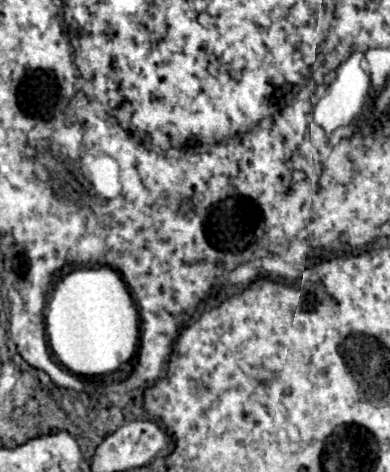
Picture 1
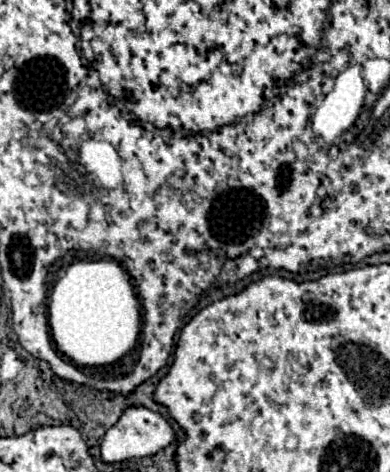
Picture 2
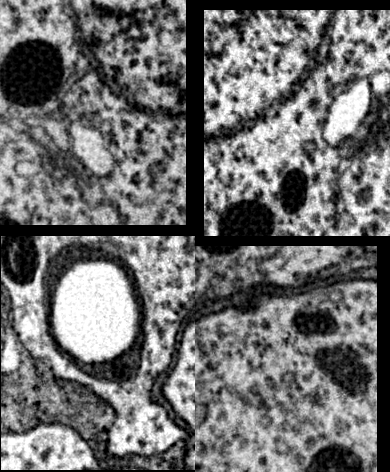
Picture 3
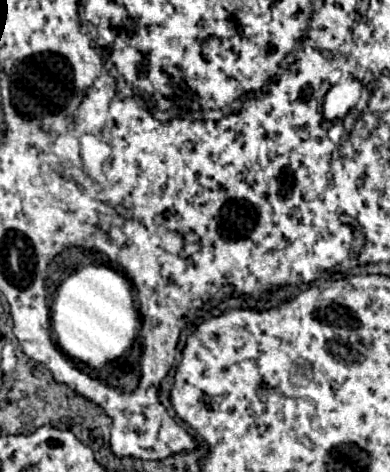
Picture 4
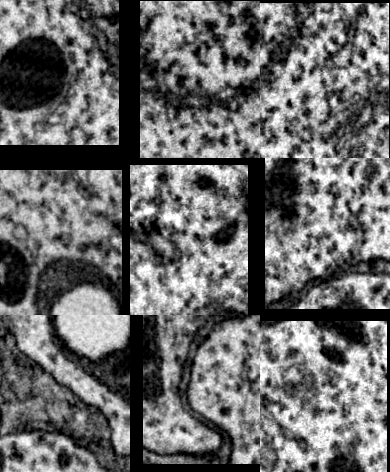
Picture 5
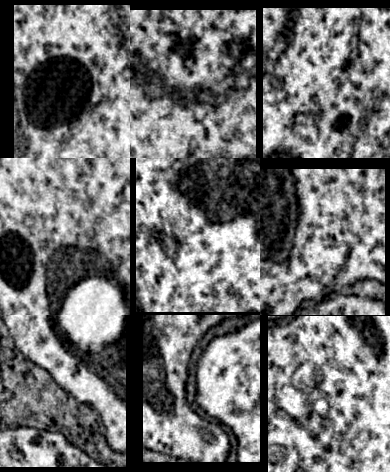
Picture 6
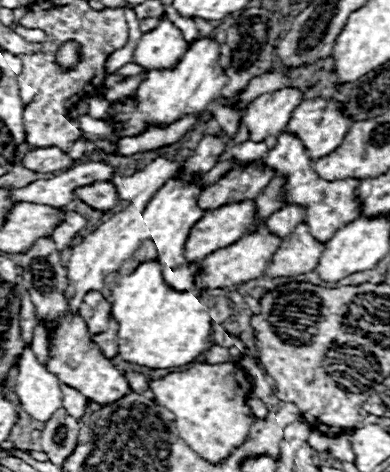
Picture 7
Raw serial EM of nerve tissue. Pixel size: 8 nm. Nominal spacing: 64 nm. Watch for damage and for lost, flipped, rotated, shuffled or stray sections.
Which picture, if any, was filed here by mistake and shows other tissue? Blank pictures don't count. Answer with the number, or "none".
7

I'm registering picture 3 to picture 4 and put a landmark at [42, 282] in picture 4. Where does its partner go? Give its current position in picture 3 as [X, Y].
[42, 279]

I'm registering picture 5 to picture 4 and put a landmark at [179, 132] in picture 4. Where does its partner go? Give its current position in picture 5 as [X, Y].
[189, 133]

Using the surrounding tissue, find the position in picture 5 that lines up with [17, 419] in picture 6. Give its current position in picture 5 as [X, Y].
[21, 423]

